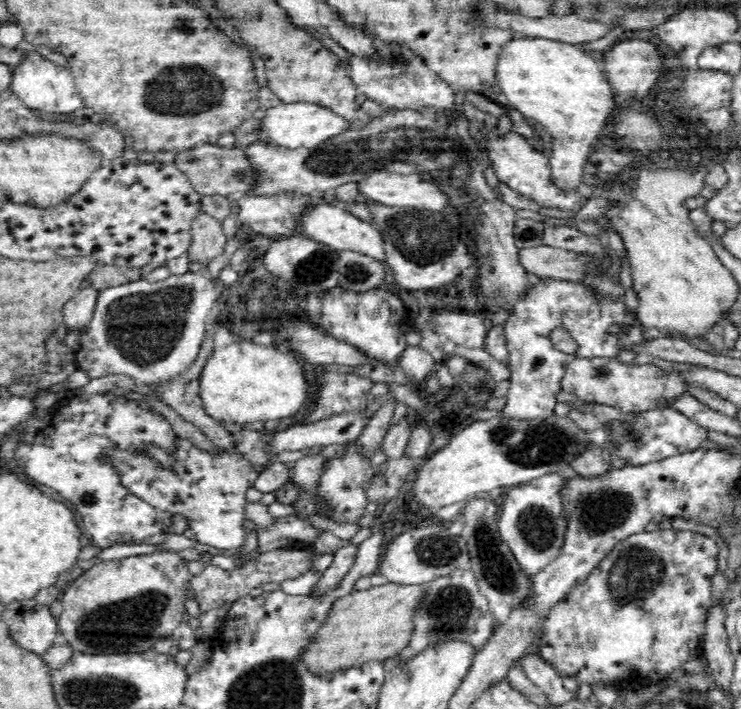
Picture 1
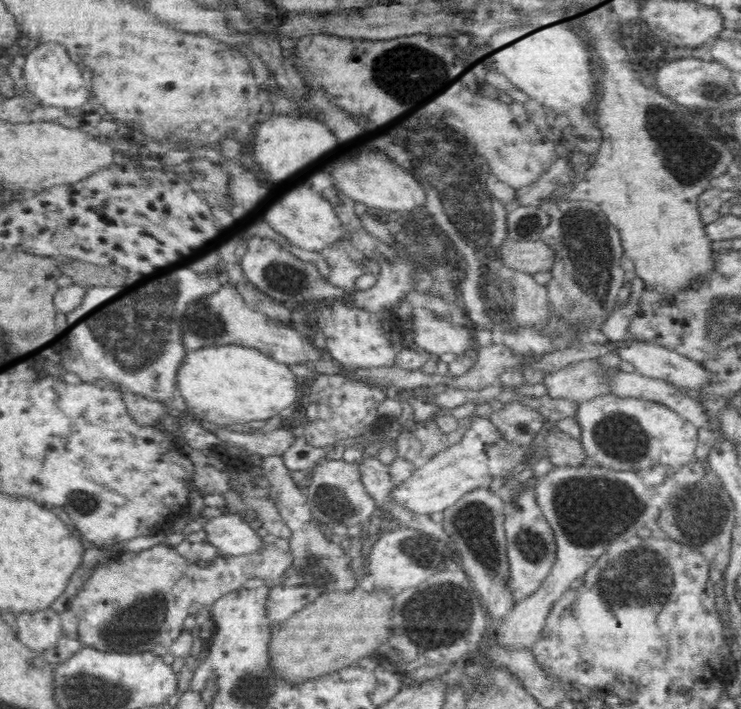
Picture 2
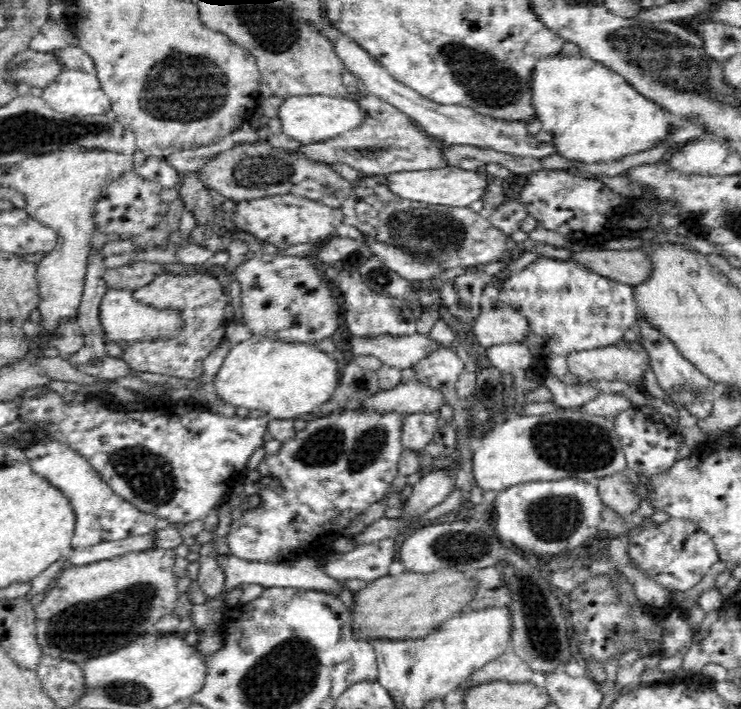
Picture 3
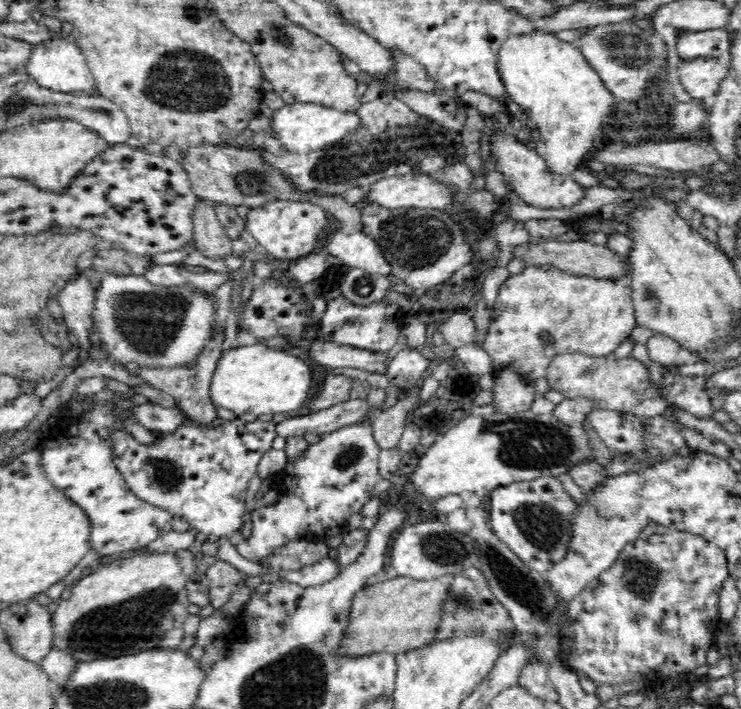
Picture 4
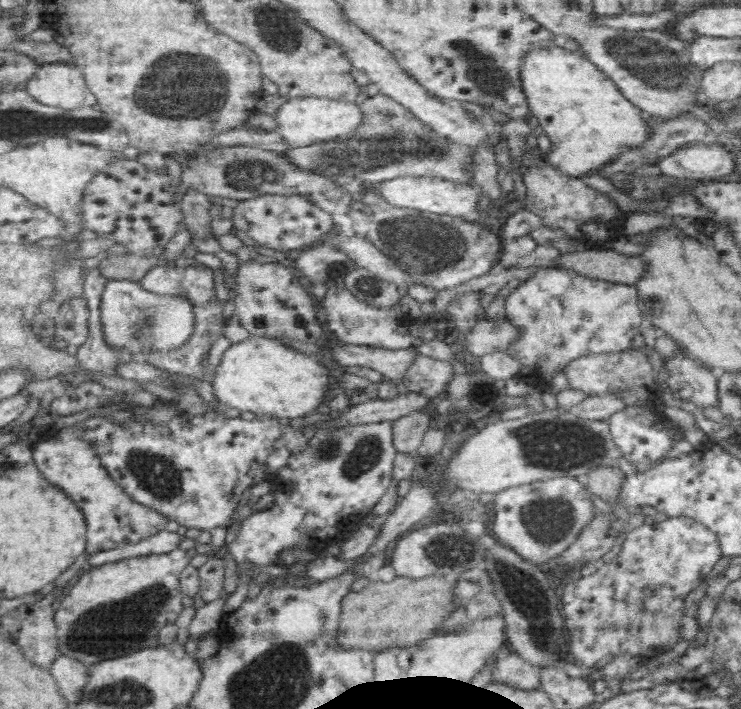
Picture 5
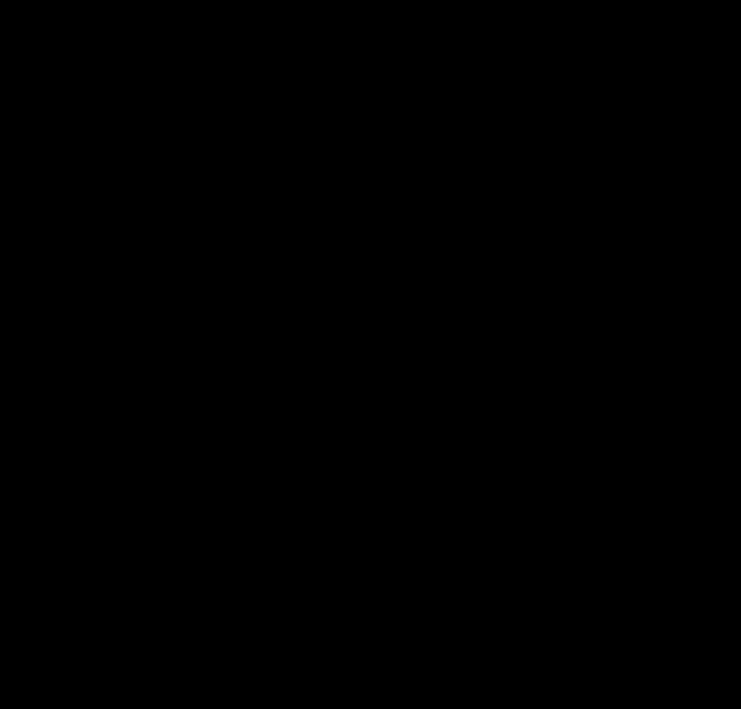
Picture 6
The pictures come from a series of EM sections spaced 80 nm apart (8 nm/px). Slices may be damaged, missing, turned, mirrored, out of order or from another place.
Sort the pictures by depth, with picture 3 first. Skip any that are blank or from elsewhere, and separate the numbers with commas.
3, 5, 4, 1, 2

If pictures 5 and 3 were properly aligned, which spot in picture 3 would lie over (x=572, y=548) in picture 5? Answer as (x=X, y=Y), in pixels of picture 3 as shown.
(x=573, y=551)

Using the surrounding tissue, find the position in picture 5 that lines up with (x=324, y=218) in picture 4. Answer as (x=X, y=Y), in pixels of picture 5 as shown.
(x=317, y=211)

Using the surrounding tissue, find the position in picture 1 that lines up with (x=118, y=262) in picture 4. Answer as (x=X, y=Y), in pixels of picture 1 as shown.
(x=122, y=274)

